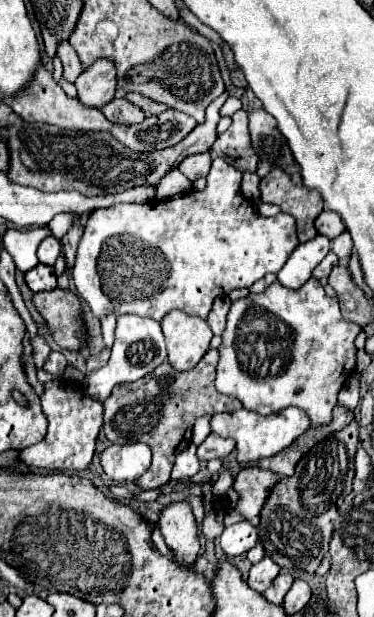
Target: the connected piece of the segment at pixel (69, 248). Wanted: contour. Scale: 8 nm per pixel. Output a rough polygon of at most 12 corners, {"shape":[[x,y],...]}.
{"shape":[[80,219],[62,237],[66,271],[72,273],[84,227]]}

